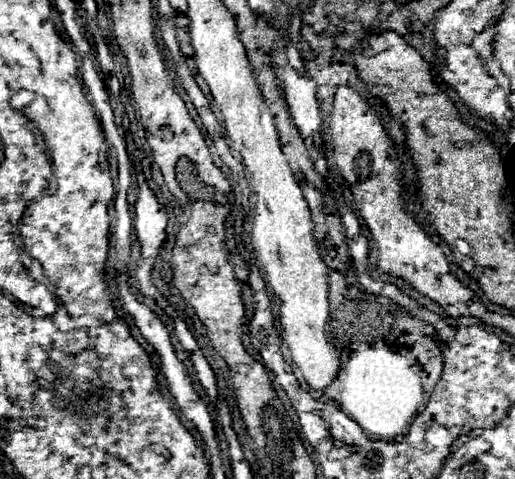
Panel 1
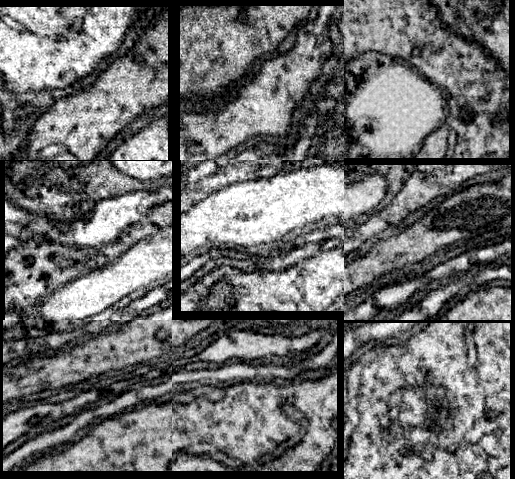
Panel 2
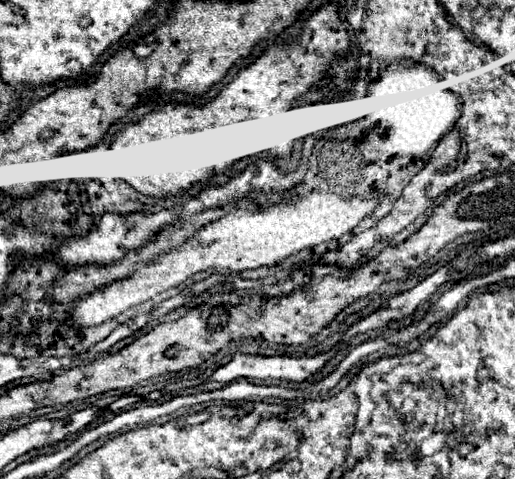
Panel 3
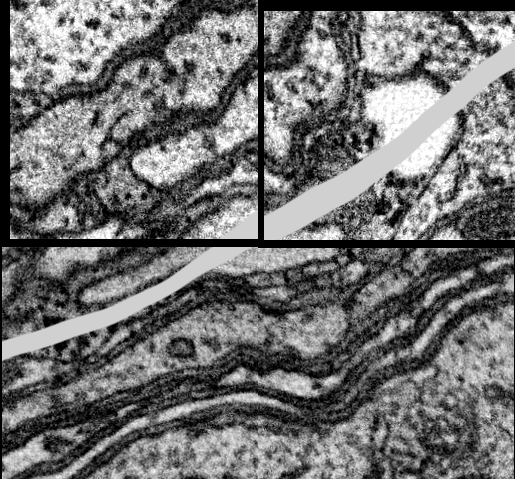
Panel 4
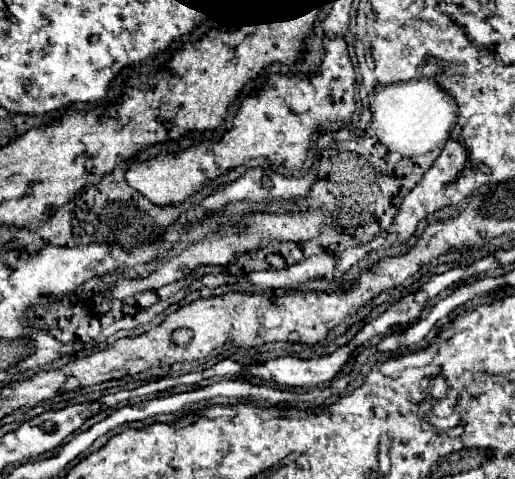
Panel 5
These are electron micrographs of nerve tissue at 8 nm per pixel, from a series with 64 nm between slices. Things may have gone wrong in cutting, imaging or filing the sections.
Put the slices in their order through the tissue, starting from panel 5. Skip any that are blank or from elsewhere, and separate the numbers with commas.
5, 4, 3, 2, 1

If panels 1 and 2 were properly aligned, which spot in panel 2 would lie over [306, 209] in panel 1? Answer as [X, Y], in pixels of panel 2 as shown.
[229, 184]

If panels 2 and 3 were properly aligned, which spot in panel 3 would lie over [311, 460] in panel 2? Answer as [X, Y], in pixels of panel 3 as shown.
[313, 474]

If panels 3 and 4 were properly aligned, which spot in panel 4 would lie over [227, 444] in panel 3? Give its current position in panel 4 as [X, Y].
[241, 449]

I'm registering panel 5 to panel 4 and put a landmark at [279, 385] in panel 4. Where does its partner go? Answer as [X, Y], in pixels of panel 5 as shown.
[271, 368]

